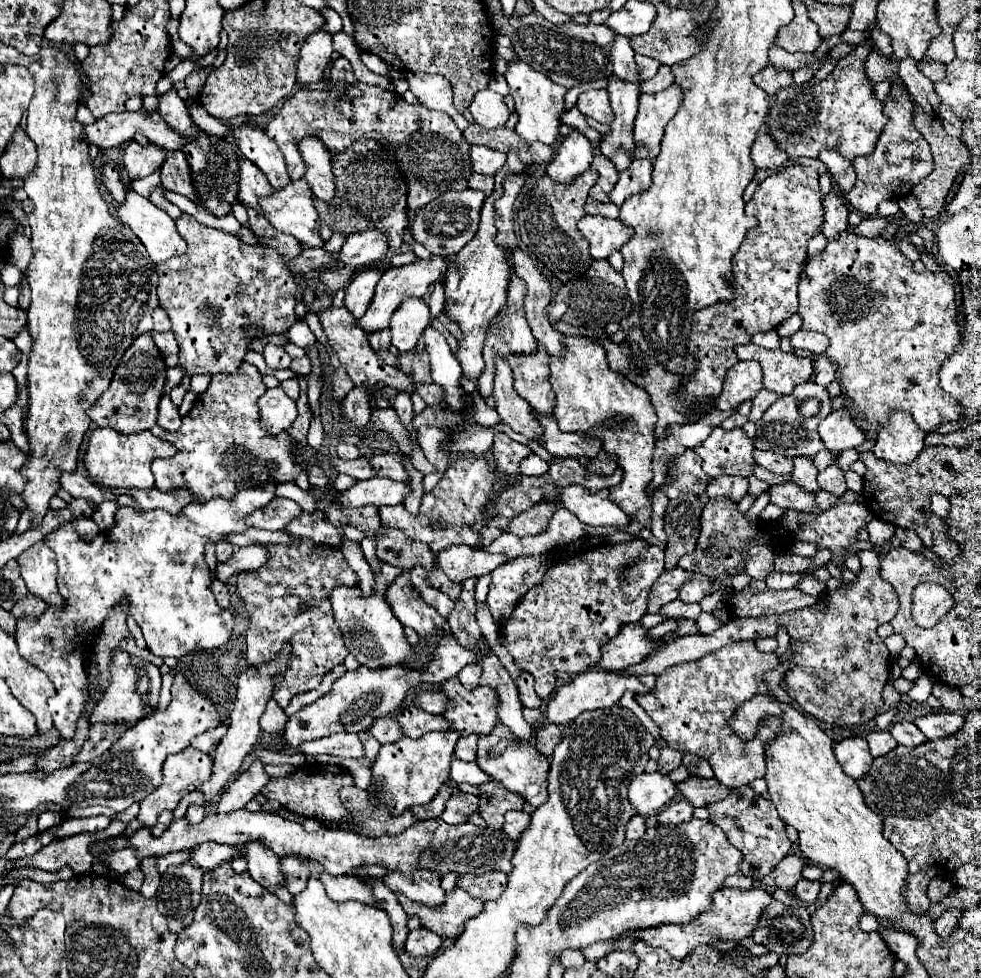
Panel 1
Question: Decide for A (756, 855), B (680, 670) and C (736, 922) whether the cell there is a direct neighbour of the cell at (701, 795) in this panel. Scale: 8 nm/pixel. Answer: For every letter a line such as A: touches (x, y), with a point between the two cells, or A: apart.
A: touches (719, 800)
B: touches (722, 783)
C: apart

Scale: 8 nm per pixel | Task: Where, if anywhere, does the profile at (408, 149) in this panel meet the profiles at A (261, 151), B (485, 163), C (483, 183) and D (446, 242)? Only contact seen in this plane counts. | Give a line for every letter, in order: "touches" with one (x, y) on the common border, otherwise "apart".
A: touches (280, 152)
B: touches (470, 161)
C: touches (468, 180)
D: touches (439, 196)

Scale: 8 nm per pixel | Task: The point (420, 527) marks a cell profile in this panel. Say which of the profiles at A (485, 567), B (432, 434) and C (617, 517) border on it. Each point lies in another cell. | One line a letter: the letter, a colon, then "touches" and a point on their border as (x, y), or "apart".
A: touches (443, 550)
B: touches (442, 476)
C: touches (580, 486)

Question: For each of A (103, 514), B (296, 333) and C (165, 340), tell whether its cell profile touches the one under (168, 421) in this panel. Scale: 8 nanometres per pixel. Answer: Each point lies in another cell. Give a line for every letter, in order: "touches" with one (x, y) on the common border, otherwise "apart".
A: apart
B: apart
C: apart

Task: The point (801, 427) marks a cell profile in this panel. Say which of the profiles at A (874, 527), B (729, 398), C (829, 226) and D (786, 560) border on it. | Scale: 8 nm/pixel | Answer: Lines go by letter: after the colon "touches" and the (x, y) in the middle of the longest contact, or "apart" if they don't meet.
A: apart
B: apart
C: apart
D: apart

